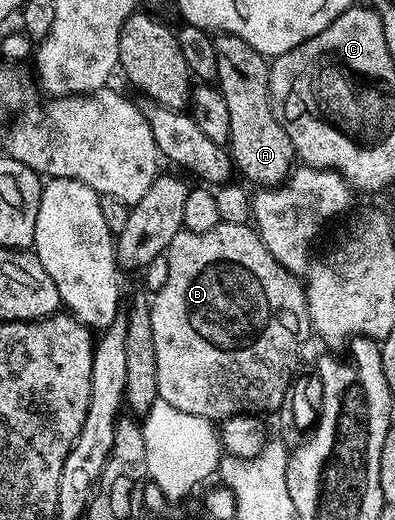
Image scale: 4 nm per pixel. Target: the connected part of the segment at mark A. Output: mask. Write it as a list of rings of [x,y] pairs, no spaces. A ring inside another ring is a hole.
[[[220,33],[215,39],[216,44],[212,47],[216,54],[215,82],[222,97],[226,97],[226,110],[230,112],[230,133],[226,146],[235,170],[239,174],[241,171],[249,184],[260,183],[256,185],[264,187],[279,185],[292,173],[298,156],[290,141],[290,133],[286,133],[272,112],[272,101],[268,97],[269,60],[237,35]]]

